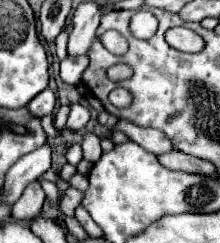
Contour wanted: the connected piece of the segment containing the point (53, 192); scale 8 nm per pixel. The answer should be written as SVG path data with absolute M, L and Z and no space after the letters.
M42 180L40 184L42 184L42 188L44 188L44 192L46 192L46 198L50 200L50 204L56 206L56 204L58 204L58 198L60 198L58 186L56 186L54 182L50 182L50 180Z

